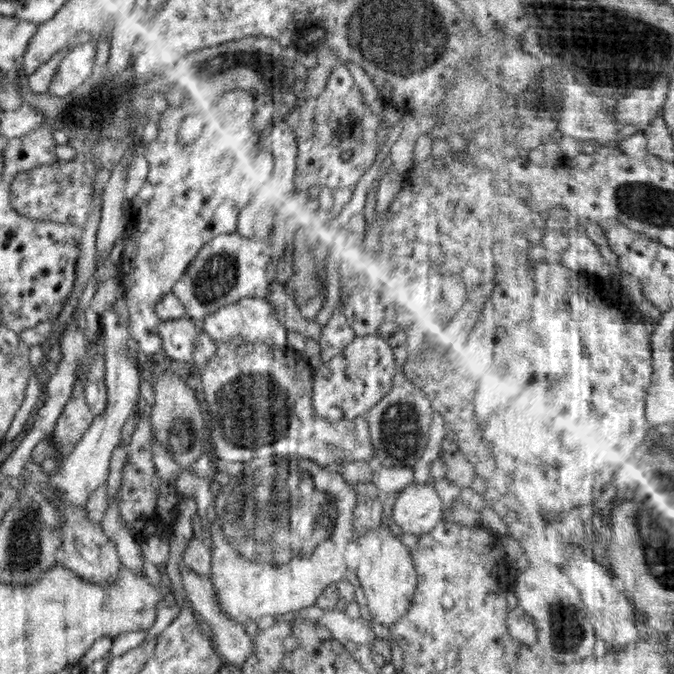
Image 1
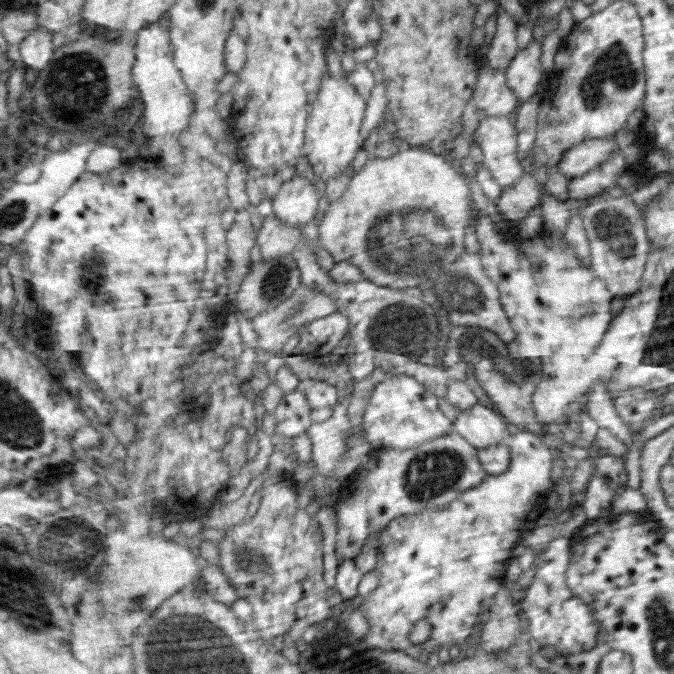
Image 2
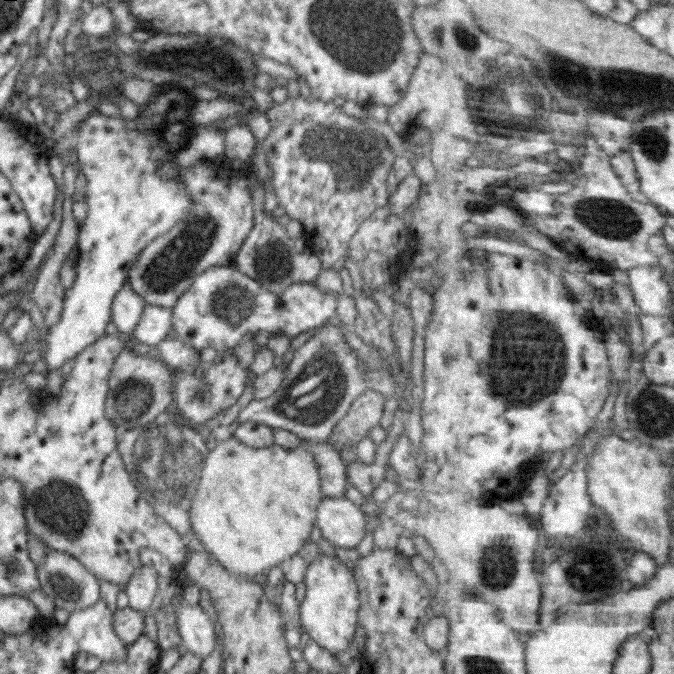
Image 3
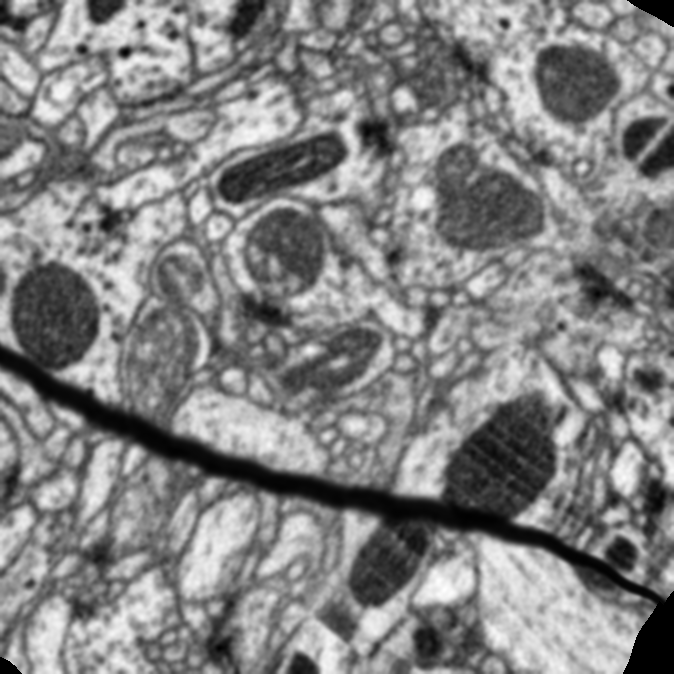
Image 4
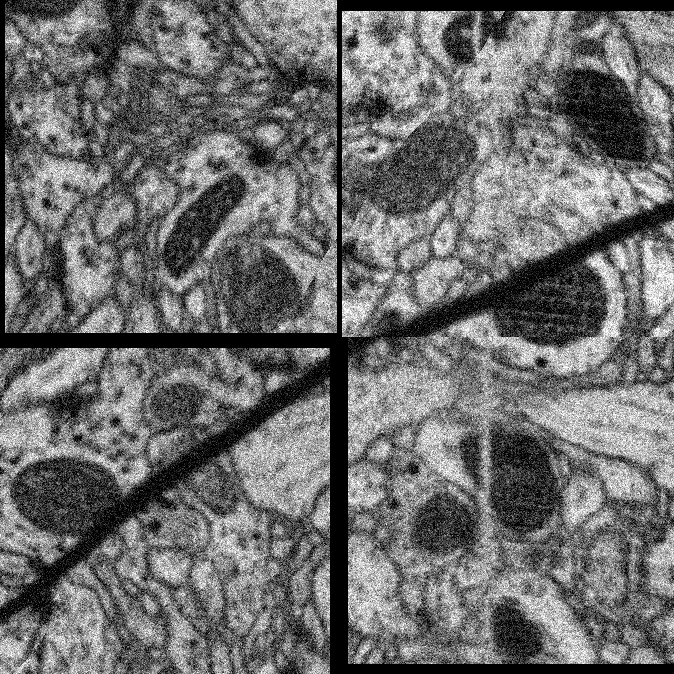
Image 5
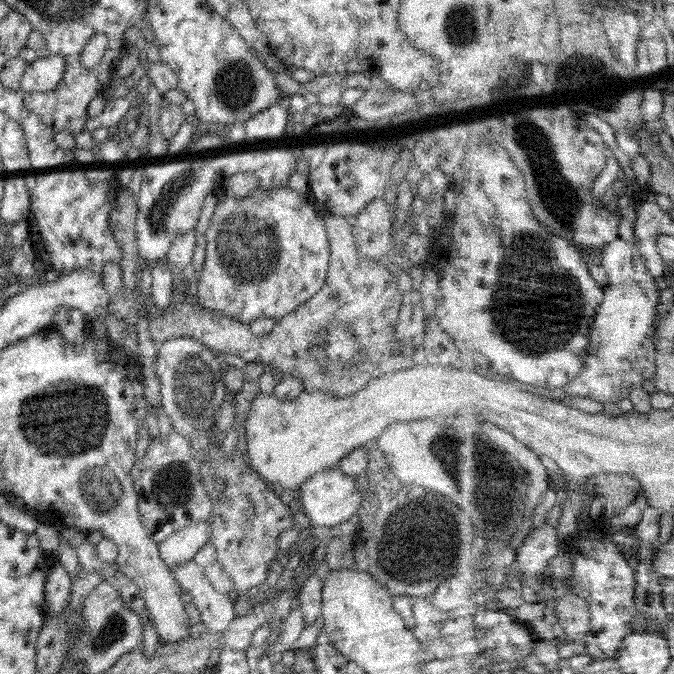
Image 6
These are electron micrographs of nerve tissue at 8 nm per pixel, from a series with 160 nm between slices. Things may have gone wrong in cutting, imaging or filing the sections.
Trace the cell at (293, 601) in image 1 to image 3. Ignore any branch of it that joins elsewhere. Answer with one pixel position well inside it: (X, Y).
(253, 507)

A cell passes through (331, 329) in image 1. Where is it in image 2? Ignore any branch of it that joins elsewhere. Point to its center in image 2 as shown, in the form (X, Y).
(323, 397)

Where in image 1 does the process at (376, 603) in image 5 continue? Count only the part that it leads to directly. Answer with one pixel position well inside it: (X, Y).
(388, 573)

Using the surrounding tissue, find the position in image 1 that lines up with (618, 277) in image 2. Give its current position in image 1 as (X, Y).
(95, 554)

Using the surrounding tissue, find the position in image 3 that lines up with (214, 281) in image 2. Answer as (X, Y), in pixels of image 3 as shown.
(405, 419)

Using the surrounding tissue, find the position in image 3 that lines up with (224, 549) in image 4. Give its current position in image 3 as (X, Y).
(342, 620)

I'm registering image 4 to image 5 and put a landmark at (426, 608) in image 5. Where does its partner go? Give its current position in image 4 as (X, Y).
(244, 635)

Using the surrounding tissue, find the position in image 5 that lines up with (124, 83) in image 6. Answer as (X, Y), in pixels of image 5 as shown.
(123, 93)

